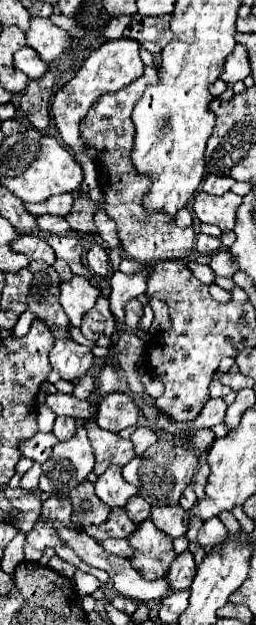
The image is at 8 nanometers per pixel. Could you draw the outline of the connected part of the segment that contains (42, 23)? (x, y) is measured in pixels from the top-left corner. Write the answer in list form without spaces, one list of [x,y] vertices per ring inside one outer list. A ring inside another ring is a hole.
[[[31,18],[31,28],[27,30],[27,46],[31,46],[43,62],[51,64],[71,46],[71,36],[57,28],[49,18]]]

